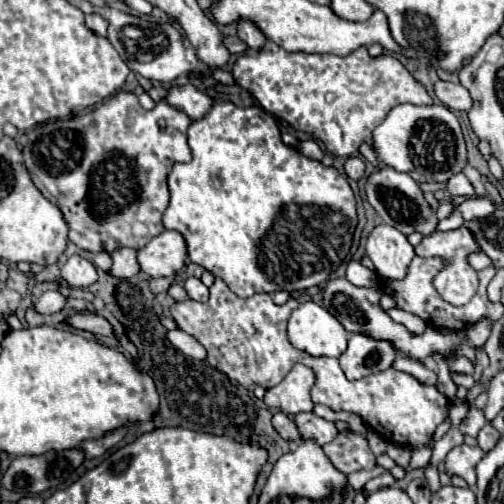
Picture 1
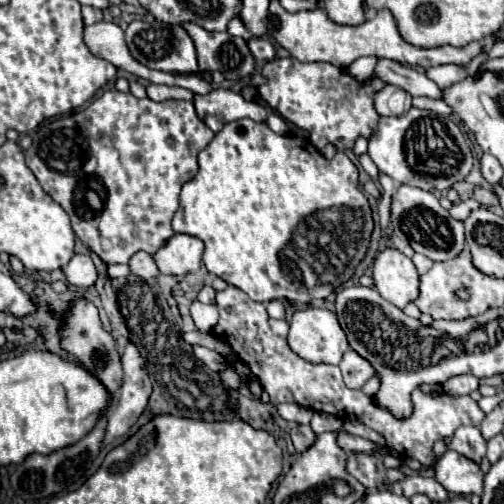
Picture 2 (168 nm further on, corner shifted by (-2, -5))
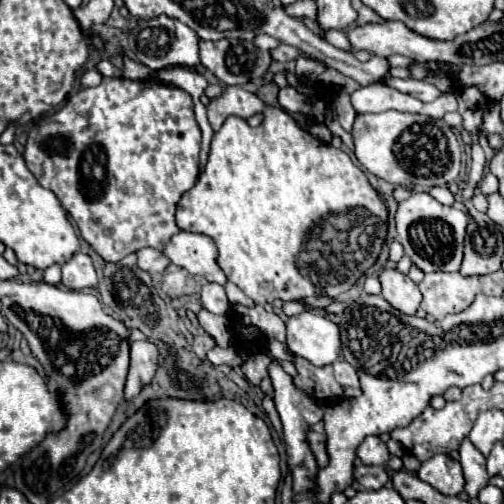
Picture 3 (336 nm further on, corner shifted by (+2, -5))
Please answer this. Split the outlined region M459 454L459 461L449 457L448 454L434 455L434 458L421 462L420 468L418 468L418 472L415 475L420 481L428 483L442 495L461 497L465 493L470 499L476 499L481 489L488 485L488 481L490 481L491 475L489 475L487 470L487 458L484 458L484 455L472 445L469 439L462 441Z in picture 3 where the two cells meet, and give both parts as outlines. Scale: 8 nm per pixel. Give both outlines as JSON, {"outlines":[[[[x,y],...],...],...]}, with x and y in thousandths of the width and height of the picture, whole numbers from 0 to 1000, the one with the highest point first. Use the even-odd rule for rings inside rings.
{"outlines":[[[[931,871],[917,875],[911,901],[911,917],[923,950],[919,976],[933,990],[944,990],[954,970],[972,954],[974,942],[966,933],[966,909],[960,909],[960,903],[937,883]]],[[[889,901],[861,903],[861,909],[835,917],[823,942],[877,982],[915,986],[921,978],[923,950],[913,917]]]]}

